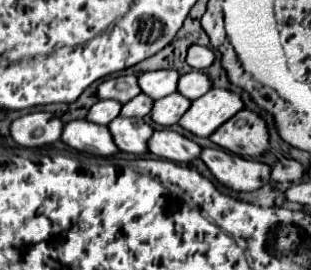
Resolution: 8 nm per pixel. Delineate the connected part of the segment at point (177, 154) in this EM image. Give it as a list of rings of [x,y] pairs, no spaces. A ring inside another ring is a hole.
[[[159,127],[155,137],[151,137],[149,151],[155,153],[157,157],[163,157],[175,163],[191,163],[201,155],[203,147],[179,131]]]

